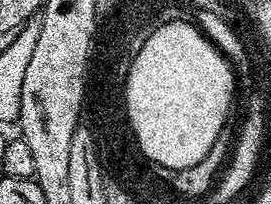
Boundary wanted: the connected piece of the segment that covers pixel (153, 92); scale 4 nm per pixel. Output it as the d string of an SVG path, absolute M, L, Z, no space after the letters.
M193 22L170 23L155 29L136 53L126 79L126 106L147 152L182 170L208 157L208 149L212 149L219 133L227 126L234 89L236 93L236 71L230 59Z

